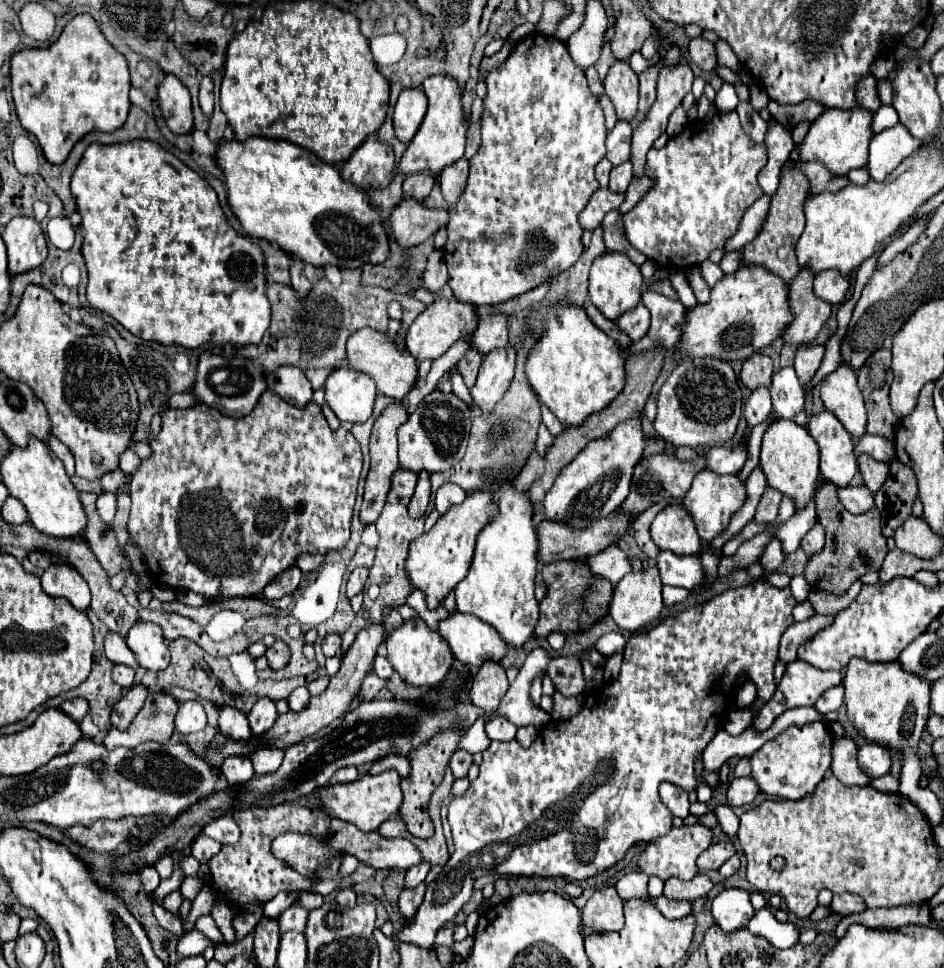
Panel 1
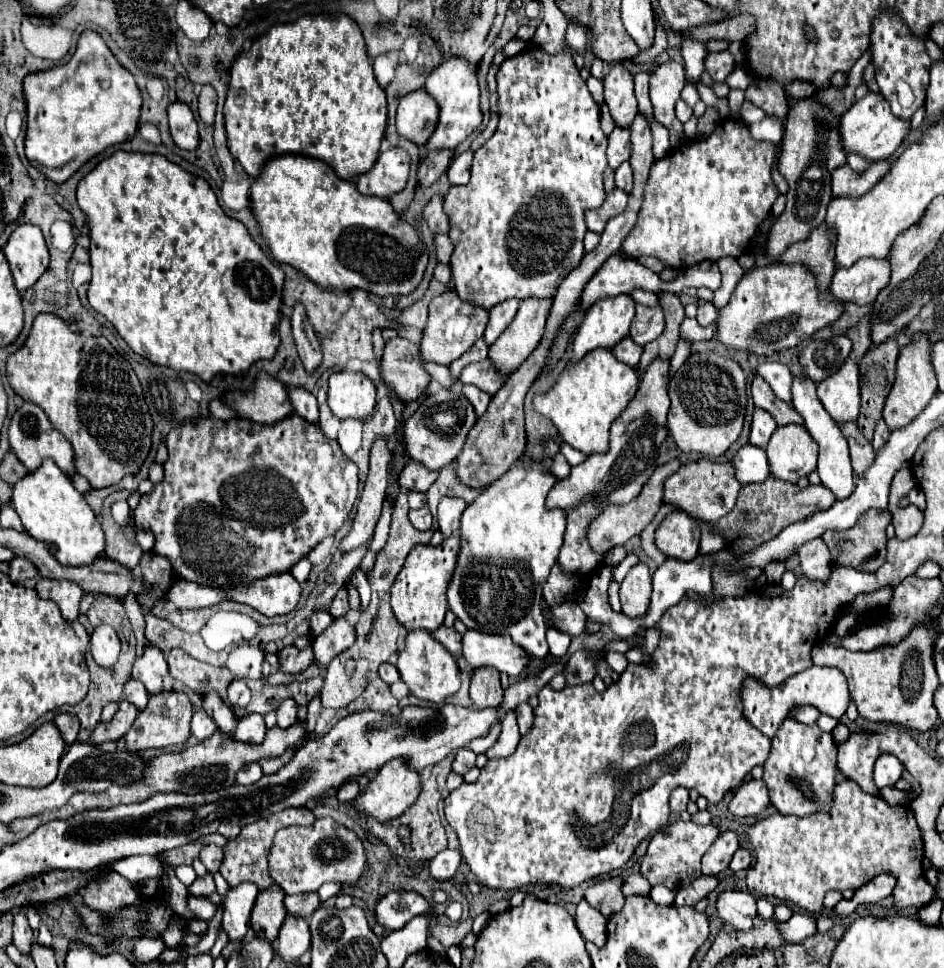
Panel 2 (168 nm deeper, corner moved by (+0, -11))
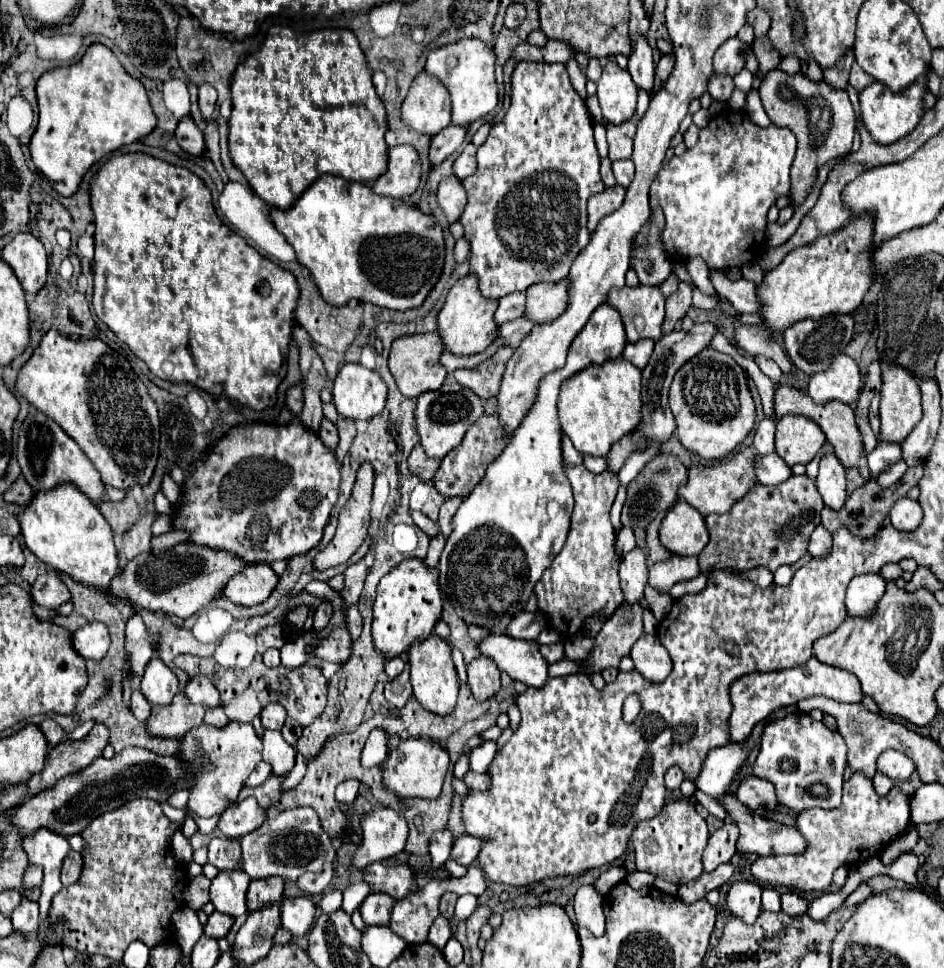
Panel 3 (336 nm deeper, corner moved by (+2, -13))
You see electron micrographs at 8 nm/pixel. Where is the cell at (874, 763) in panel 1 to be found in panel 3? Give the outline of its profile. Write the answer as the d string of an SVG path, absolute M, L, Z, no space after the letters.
M887 750L877 760L877 772L891 778L893 782L905 782L913 774L913 770L913 762L897 750Z

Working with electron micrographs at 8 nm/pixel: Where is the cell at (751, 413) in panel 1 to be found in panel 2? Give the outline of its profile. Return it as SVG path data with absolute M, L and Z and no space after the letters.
M755 410L753 414L753 422L751 422L751 438L749 442L753 446L759 446L759 448L765 448L773 430L777 428L777 424L773 422L773 416L765 414L765 410Z

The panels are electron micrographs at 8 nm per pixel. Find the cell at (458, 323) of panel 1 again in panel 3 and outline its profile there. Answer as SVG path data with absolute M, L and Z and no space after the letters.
M467 274L465 278L457 280L449 290L443 308L437 314L437 334L443 342L445 352L455 356L471 356L483 352L491 344L497 332L497 324L493 322L495 310L497 310L497 300L487 300L479 294L477 278L473 274Z

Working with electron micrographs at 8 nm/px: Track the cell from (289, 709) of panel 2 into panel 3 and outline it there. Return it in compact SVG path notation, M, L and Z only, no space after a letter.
M269 704L261 710L261 722L269 730L281 730L285 726L287 712L283 712L281 704Z

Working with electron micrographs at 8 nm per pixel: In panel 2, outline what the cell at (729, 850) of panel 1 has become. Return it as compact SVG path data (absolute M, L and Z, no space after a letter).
M733 830L721 832L719 838L711 844L711 848L703 856L703 874L715 876L715 874L723 872L729 866L737 848L739 848L737 834Z

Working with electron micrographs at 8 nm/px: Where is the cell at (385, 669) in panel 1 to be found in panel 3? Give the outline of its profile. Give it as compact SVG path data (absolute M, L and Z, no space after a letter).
M399 656L389 658L389 660L385 662L385 674L389 676L389 680L397 678L397 676L403 672L403 668L405 668L405 662L403 662L403 658L399 658Z

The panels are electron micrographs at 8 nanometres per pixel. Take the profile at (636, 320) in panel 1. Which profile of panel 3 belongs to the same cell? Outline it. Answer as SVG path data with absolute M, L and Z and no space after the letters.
M625 286L621 290L611 290L607 302L621 312L629 342L643 338L659 340L665 316L665 300L657 286Z

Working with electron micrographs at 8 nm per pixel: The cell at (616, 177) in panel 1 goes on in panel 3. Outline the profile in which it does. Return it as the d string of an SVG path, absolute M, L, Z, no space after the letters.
M617 160L613 162L613 172L619 186L629 186L633 180L633 162L631 160Z

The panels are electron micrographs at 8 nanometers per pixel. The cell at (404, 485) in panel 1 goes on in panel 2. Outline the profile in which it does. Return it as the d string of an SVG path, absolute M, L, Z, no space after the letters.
M407 460L407 464L399 474L399 482L403 488L409 488L413 492L427 492L427 488L437 480L437 476L439 472L425 468L421 462Z

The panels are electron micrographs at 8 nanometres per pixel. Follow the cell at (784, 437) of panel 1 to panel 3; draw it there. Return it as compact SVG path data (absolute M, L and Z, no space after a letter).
M783 416L777 420L775 452L789 468L795 464L809 464L823 444L823 430L813 420L803 416Z

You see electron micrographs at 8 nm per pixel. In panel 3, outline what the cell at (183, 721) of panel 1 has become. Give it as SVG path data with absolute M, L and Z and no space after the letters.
M209 708L205 712L205 718L203 718L203 724L209 724L209 726L225 726L229 722L229 718L225 716L223 708Z

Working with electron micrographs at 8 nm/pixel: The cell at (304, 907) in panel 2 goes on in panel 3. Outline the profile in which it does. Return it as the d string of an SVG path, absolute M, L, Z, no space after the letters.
M334 848L327 850L327 856L325 856L325 864L323 872L319 874L303 874L299 880L297 880L297 888L301 894L305 896L319 896L325 892L325 888L329 886L329 882L333 878L333 860L335 858L336 851Z

